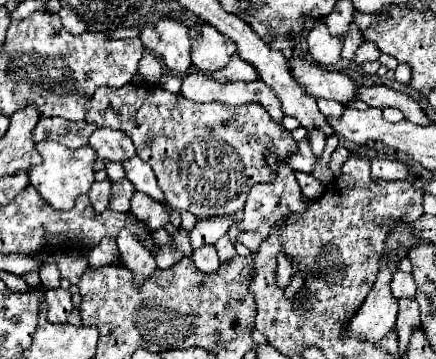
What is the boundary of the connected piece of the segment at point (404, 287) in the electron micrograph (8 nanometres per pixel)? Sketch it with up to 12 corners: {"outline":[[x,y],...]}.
{"outline":[[397,271],[391,293],[397,299],[415,297],[411,273]]}

